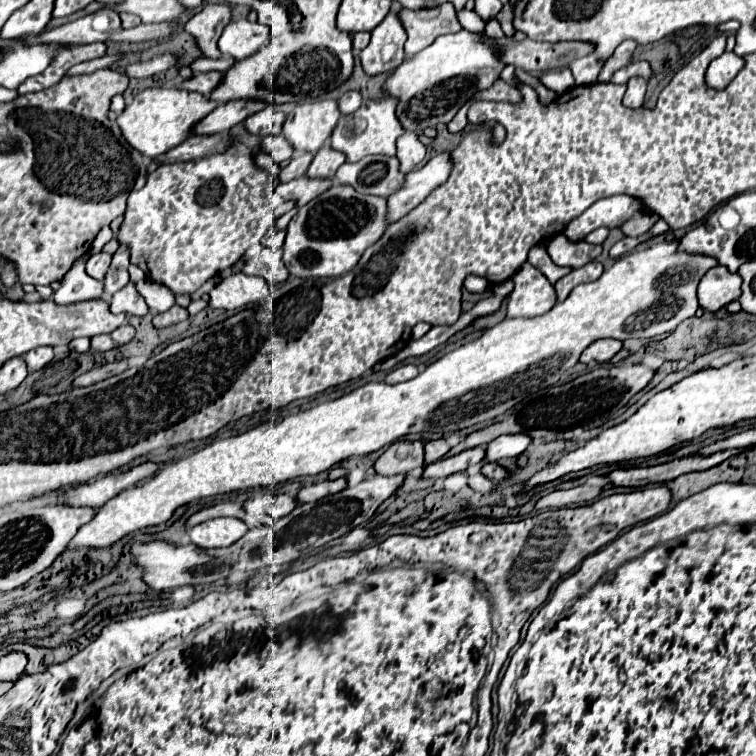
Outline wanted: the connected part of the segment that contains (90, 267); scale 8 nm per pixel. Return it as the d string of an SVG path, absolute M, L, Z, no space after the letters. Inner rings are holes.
M106 252L90 256L88 262L86 262L86 274L90 274L96 280L104 280L104 276L108 272L108 266L110 266L110 260L112 260L112 256L106 254Z

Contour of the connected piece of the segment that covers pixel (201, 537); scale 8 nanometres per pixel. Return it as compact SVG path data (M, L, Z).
M214 518L194 526L188 534L192 544L200 548L226 548L248 532L246 524L236 518Z

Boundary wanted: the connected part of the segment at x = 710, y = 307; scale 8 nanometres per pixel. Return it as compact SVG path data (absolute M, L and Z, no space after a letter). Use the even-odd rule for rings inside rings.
M716 266L700 280L698 286L698 300L700 308L706 312L718 312L720 308L728 306L732 300L740 298L742 278L732 274L726 266Z

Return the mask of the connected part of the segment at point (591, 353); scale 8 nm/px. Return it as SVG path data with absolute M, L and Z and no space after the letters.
M606 338L606 340L600 340L600 342L590 344L590 346L582 352L580 362L582 362L582 364L590 364L590 362L604 364L604 362L608 362L618 350L622 350L622 342L620 342L620 340Z

